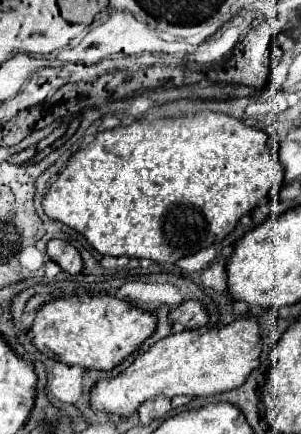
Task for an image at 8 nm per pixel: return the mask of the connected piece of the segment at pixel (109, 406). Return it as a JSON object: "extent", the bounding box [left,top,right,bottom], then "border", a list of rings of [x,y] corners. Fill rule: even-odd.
{"extent":[89,320,261,418],"border":[[[237,320],[223,328],[207,332],[181,330],[153,344],[145,354],[115,378],[97,380],[89,394],[93,412],[105,412],[117,418],[129,418],[137,408],[157,396],[213,396],[239,388],[259,364],[261,336],[257,320]]]}

